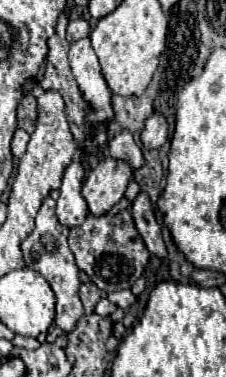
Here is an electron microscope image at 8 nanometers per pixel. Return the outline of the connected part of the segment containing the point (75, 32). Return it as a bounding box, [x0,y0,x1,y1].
[67,18,91,42]

